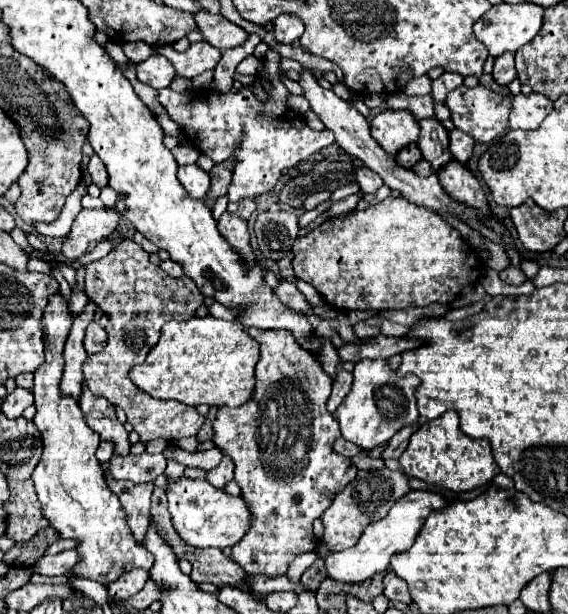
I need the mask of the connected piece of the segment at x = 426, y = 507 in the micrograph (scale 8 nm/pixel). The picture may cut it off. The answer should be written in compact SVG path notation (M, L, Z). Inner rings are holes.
M411 490L407 496L403 496L389 510L389 514L383 520L379 520L375 524L369 524L365 528L365 532L359 538L357 546L347 548L347 550L341 550L341 552L333 552L333 554L327 556L325 566L327 566L329 578L333 578L337 582L343 582L343 584L359 584L359 582L371 578L375 572L383 572L385 568L389 568L389 560L391 560L393 554L411 548L411 544L415 542L417 534L421 532L423 522L427 520L427 516L433 510L443 510L447 506L449 506L449 502L439 492Z

